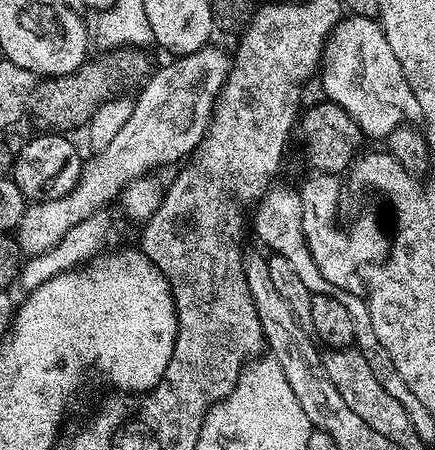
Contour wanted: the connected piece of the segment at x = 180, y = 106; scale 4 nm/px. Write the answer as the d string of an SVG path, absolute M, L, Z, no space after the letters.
M208 46L188 56L177 56L168 61L164 68L156 67L142 87L138 89L139 97L134 97L131 117L125 122L125 126L121 126L121 130L112 132L110 140L102 145L101 150L96 151L99 153L91 161L88 159L84 163L80 180L73 188L56 200L31 202L24 207L23 217L17 229L19 250L24 257L39 256L45 254L46 251L53 250L73 226L77 226L79 222L89 218L95 212L104 211L110 200L118 201L120 192L127 184L133 183L139 177L146 177L151 172L150 168L159 168L162 164L176 163L175 165L178 165L186 161L199 147L203 135L207 132L207 127L211 125L211 113L215 111L215 102L219 98L219 92L222 91L227 81L227 75L231 73L232 57L228 53L226 56L219 48Z

